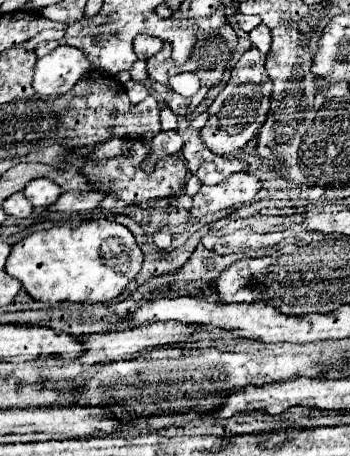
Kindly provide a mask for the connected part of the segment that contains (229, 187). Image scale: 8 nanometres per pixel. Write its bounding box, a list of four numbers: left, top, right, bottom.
[191,173,259,217]

